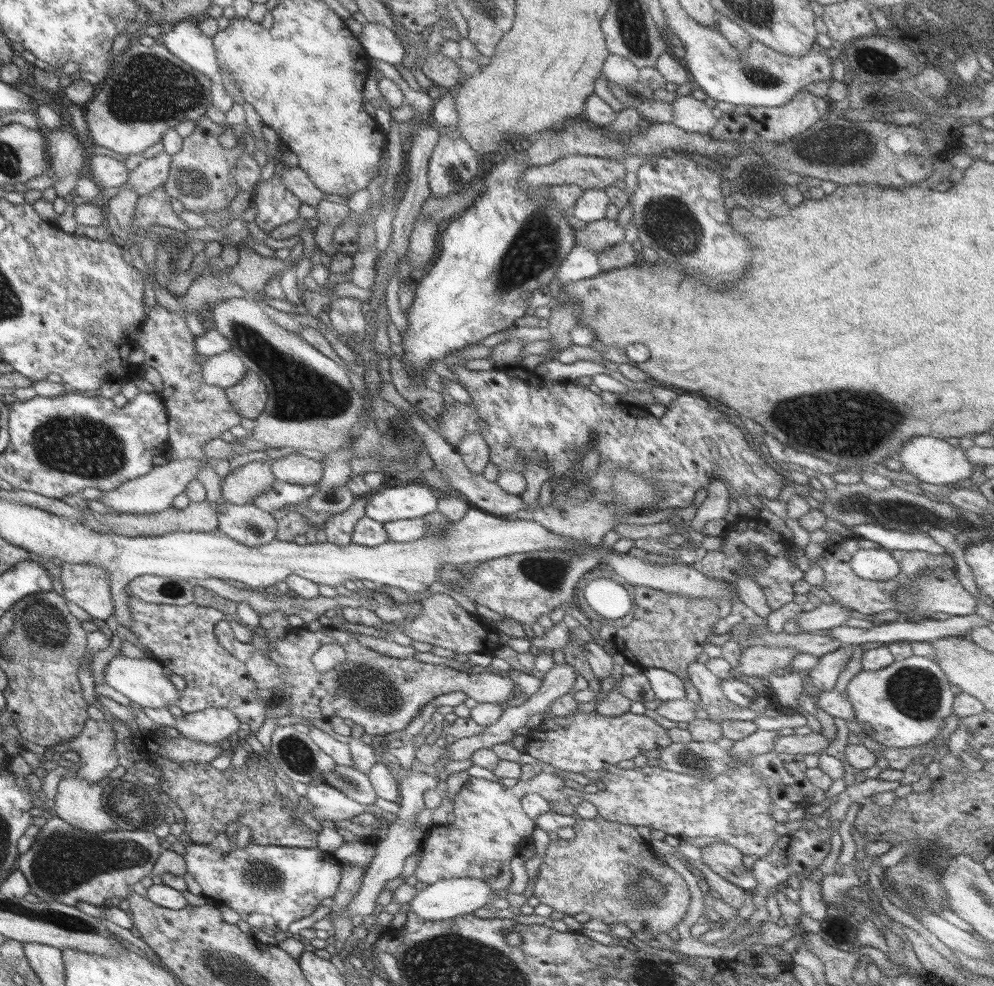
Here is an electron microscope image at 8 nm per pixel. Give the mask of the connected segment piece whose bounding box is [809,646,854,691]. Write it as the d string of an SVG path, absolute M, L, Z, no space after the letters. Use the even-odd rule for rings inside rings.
M845 646L828 652L826 656L820 657L818 664L810 671L811 684L820 691L830 691L835 688L838 676L847 666L852 657L854 646Z

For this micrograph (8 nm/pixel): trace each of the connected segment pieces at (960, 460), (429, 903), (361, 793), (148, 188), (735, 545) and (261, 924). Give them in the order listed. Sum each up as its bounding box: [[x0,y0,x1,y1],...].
[[896,435,975,484],[410,877,492,920],[322,765,376,806],[126,150,171,195],[691,519,803,611],[184,841,343,933]]

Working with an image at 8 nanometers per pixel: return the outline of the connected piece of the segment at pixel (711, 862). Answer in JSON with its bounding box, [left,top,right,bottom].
[700,842,757,892]

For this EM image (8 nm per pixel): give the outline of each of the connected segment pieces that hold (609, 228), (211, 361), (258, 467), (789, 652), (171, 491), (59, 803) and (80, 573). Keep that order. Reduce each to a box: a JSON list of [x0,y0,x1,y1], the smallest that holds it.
[[575,219,626,252],[201,350,246,389],[221,458,275,505],[731,646,797,679],[98,459,205,514],[54,771,118,833],[62,564,114,621]]

